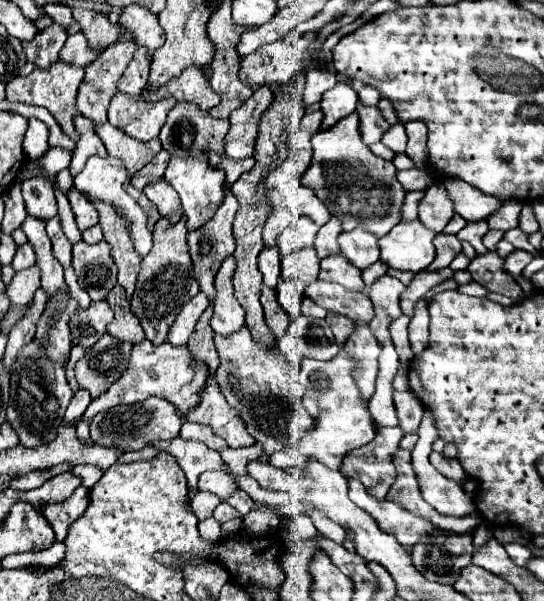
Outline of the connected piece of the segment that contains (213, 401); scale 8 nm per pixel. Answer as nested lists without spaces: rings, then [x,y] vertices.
[[[210,382],[200,392],[200,402],[188,412],[178,410],[178,416],[186,422],[198,422],[198,424],[210,426],[214,430],[214,434],[222,436],[230,448],[252,446],[256,442],[246,432],[246,426],[240,422],[238,414],[222,398],[222,394],[218,390],[218,384]]]

